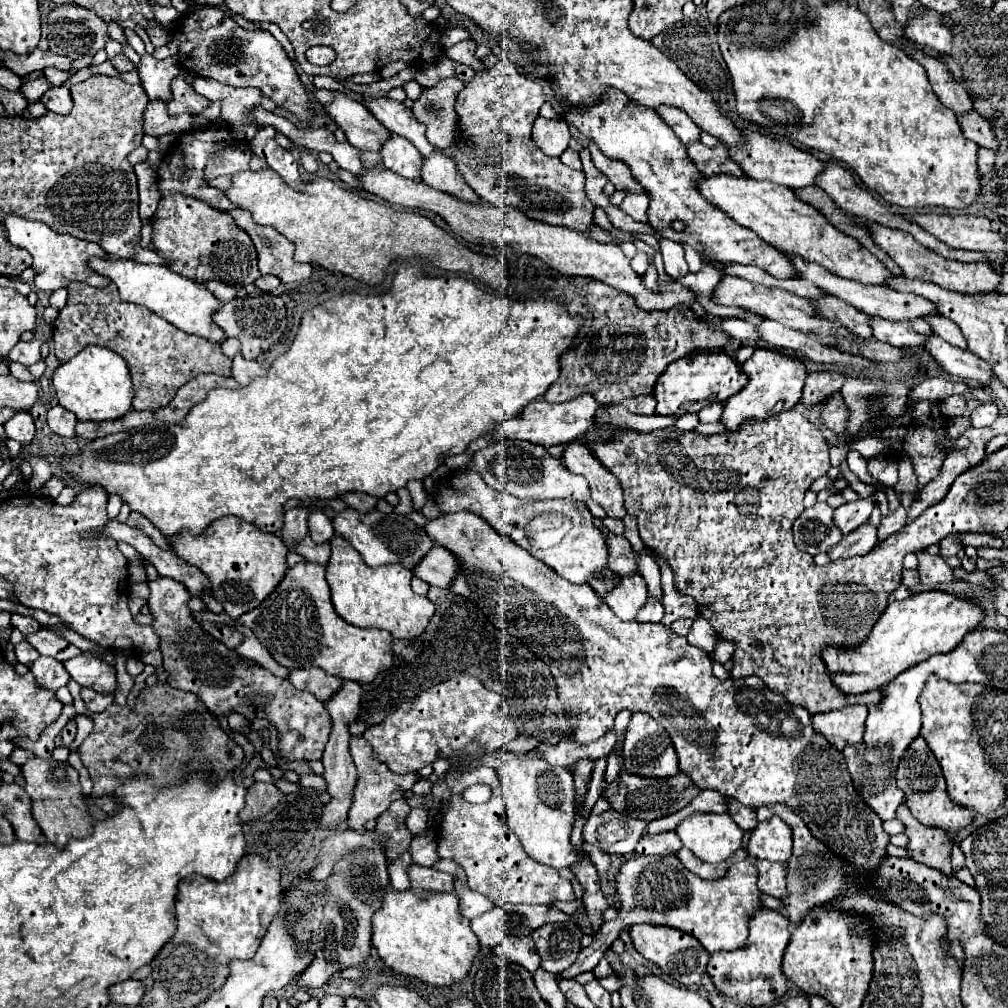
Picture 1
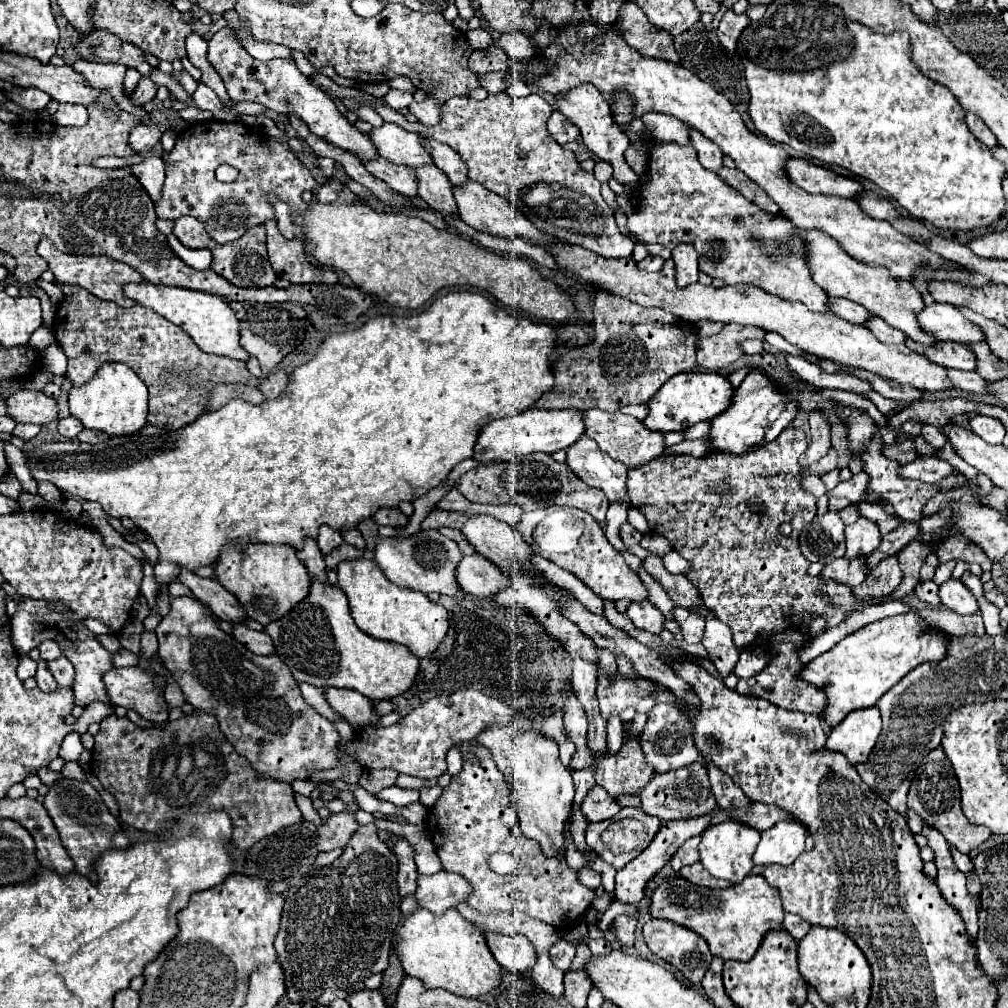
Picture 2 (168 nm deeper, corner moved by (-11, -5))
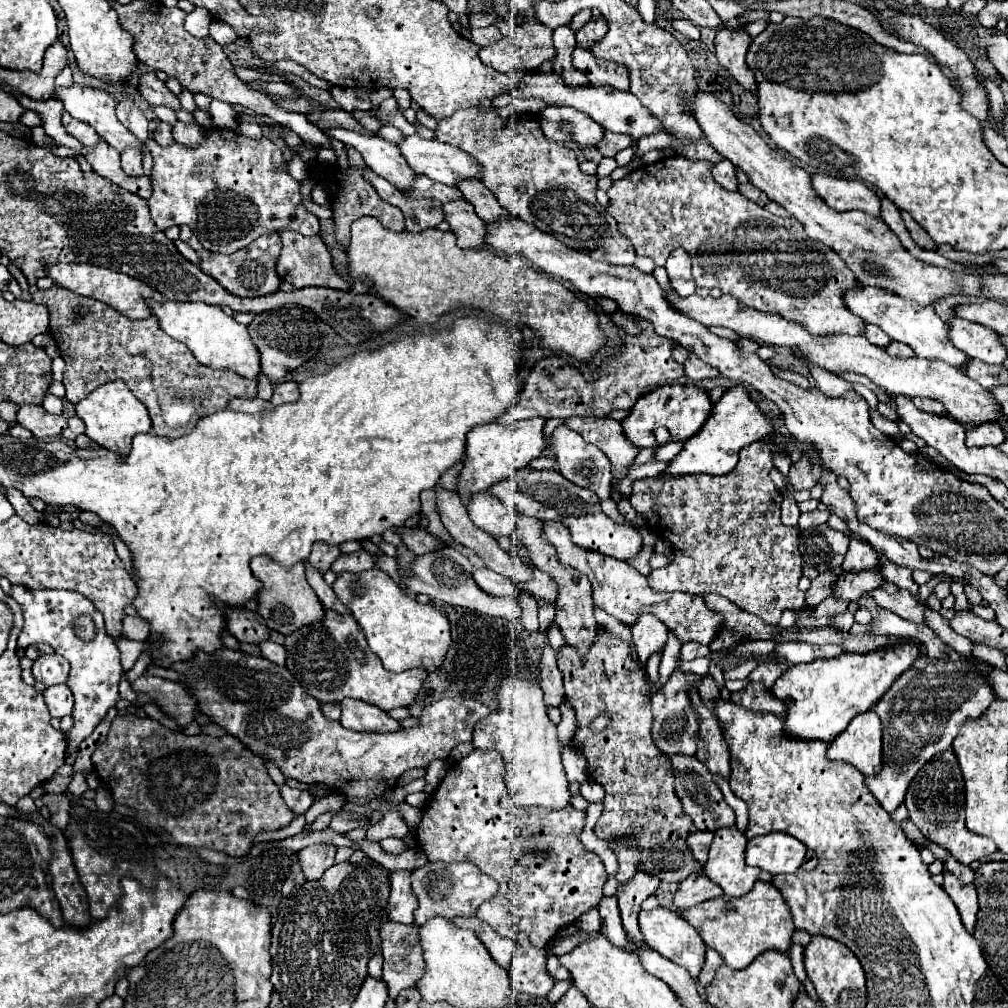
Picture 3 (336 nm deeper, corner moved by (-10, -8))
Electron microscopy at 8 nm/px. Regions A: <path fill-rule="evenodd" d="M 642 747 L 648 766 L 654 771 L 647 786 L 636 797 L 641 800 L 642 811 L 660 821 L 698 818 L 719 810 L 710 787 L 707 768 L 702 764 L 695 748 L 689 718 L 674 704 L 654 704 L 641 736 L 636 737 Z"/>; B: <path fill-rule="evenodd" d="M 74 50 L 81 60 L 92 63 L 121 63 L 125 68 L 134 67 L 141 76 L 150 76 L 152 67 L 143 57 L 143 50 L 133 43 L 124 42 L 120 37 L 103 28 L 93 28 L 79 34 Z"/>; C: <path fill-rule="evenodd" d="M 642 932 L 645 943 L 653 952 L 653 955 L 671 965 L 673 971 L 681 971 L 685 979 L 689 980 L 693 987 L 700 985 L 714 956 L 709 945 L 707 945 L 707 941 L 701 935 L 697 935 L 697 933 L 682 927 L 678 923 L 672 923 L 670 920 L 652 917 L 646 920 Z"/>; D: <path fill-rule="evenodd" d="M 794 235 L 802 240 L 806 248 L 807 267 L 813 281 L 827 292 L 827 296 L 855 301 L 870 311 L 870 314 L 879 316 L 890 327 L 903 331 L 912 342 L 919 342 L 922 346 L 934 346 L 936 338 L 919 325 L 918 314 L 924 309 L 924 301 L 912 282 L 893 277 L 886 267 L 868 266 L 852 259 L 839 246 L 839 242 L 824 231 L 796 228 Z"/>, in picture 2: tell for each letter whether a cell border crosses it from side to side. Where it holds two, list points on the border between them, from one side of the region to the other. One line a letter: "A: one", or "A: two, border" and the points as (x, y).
A: two, border (699, 760), (697, 759), (686, 766), (674, 770), (654, 774)
B: one
C: one
D: one

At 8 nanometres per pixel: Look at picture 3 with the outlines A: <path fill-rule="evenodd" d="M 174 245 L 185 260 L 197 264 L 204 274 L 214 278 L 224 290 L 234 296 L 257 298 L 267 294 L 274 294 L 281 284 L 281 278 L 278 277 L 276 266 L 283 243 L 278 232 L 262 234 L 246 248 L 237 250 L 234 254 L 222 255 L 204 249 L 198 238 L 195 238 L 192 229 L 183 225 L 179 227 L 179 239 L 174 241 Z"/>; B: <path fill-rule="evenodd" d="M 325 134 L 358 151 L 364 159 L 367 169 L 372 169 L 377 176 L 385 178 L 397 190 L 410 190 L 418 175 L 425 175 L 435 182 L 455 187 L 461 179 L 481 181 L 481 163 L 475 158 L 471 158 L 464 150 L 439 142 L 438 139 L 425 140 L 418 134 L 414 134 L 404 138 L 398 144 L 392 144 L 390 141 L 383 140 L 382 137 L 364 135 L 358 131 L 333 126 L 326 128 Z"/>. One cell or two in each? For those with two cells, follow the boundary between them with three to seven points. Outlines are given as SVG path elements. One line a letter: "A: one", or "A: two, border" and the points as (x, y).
A: two, border (179, 239), (185, 241), (195, 251), (199, 258), (197, 264)
B: two, border (397, 144), (398, 151), (406, 160), (406, 163), (418, 174)

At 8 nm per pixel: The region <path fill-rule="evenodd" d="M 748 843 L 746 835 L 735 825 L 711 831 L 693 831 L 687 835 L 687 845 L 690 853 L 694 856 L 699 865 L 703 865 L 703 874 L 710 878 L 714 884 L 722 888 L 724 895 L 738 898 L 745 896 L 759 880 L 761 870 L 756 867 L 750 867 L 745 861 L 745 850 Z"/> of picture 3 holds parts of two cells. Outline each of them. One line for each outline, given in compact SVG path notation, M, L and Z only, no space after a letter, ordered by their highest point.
M735 825L718 829L715 831L715 836L711 842L710 851L708 853L707 862L703 865L703 874L710 878L714 884L722 888L724 895L738 898L745 896L759 880L761 870L756 867L750 867L745 861L745 850L748 843L746 835L742 830L739 830Z
M697 830L687 835L687 845L689 846L690 853L694 856L695 861L699 862L699 865L705 865L707 862L714 836L715 832Z

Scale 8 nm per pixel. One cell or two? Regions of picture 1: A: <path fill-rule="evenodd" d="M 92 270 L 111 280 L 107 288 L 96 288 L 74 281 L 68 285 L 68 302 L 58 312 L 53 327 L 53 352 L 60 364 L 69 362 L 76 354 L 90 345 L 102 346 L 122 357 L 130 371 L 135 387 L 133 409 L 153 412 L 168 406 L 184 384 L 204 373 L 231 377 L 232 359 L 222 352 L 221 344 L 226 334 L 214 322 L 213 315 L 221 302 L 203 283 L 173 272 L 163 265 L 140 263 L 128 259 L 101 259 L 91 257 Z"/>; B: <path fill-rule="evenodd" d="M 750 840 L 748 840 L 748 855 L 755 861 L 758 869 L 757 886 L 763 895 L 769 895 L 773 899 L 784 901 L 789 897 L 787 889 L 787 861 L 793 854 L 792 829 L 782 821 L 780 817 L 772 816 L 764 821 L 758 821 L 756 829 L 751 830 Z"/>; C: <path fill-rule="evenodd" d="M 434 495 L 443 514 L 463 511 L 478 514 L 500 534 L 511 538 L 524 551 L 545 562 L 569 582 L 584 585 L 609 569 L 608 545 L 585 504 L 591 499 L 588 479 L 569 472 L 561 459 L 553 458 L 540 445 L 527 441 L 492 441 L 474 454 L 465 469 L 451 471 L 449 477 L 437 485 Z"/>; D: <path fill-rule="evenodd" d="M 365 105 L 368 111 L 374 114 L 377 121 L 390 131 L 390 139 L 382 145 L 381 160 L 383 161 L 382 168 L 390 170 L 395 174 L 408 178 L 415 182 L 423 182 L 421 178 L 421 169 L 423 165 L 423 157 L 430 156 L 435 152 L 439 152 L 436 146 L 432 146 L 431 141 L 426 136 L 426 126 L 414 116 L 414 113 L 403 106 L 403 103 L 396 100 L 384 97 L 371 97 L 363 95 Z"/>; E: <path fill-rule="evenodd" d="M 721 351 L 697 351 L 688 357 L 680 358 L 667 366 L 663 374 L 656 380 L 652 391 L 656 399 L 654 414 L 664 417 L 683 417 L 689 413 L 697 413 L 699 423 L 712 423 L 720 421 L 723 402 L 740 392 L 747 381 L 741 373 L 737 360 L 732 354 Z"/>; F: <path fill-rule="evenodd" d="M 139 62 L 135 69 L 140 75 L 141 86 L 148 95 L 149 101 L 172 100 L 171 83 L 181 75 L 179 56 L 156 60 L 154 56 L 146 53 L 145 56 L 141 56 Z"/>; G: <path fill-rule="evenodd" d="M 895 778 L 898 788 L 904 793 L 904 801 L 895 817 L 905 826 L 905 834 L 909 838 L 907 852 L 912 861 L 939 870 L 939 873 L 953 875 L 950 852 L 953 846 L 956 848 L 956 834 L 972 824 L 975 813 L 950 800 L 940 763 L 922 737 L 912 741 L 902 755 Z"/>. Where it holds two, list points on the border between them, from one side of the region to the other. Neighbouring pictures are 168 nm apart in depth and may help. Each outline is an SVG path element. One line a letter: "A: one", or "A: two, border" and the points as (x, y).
A: two, border (111, 283), (117, 289), (119, 296), (124, 300), (144, 305), (178, 328), (220, 345)
B: two, border (754, 860), (758, 858), (786, 863)
C: two, border (465, 468), (475, 472), (494, 489), (521, 499), (566, 498), (585, 502)
D: two, border (391, 134), (395, 133), (404, 137), (423, 156)
E: two, border (721, 404), (705, 405), (697, 413)
F: one
G: two, border (902, 803), (920, 822), (942, 829), (952, 846)

